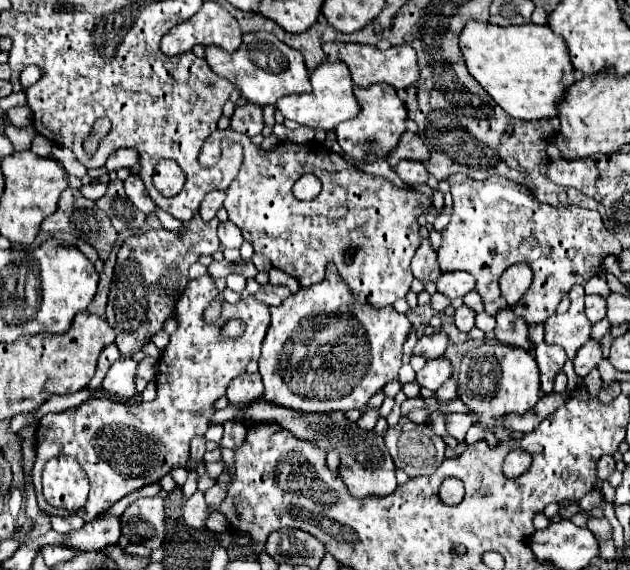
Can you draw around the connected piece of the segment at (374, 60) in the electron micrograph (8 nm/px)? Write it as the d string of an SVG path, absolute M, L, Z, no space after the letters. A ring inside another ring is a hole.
M327 42L323 44L323 52L329 58L341 60L349 66L351 78L355 86L371 86L377 82L387 82L395 90L407 88L419 80L419 66L417 66L417 54L411 46L391 46L387 50L379 50L377 46L367 46L367 44L343 44L343 42Z

